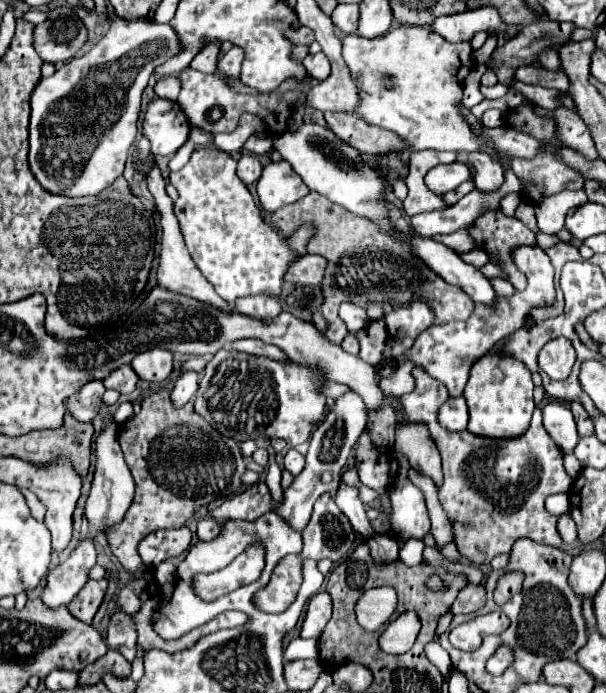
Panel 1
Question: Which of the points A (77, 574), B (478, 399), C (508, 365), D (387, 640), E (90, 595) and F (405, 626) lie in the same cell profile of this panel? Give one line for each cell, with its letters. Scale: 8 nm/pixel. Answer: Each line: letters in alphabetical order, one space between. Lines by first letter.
A
B C
D F
E

